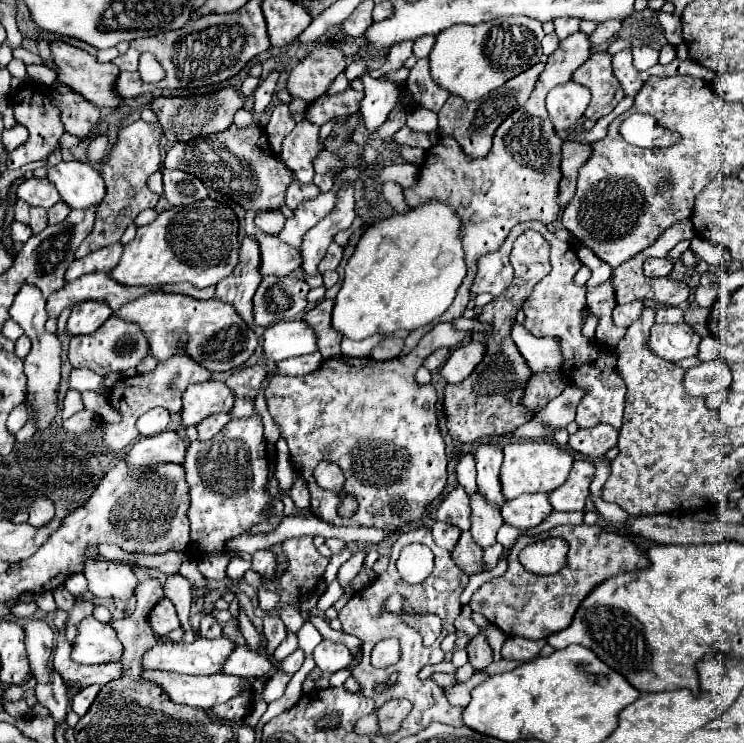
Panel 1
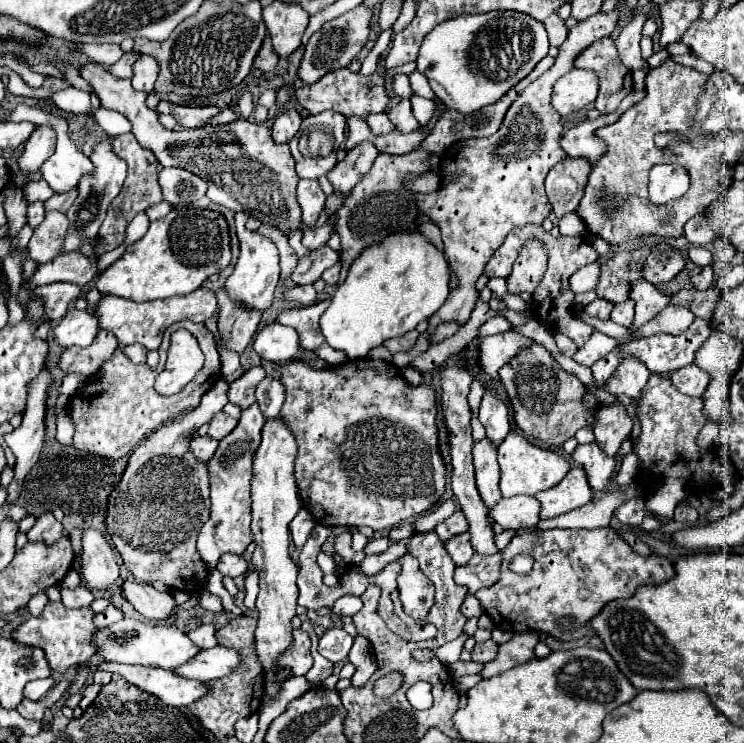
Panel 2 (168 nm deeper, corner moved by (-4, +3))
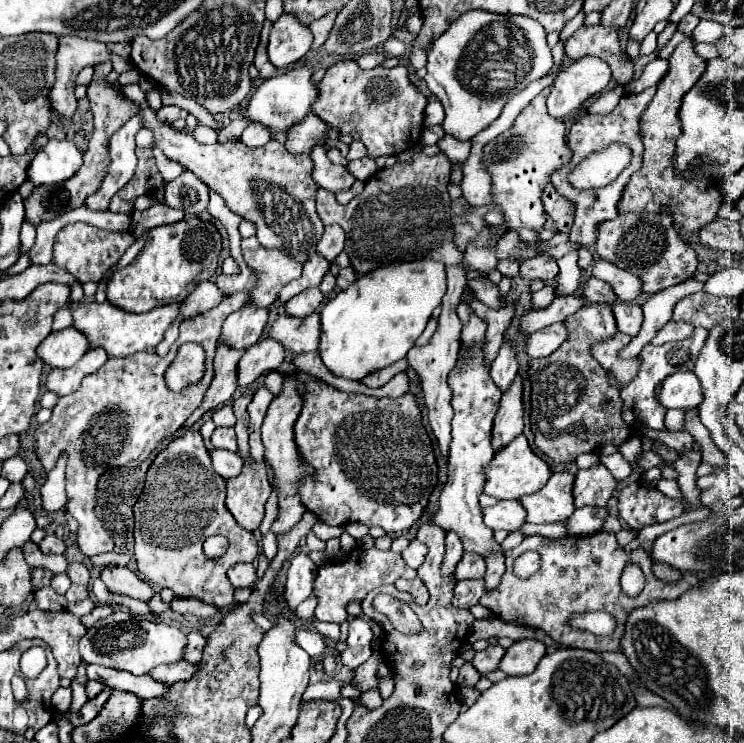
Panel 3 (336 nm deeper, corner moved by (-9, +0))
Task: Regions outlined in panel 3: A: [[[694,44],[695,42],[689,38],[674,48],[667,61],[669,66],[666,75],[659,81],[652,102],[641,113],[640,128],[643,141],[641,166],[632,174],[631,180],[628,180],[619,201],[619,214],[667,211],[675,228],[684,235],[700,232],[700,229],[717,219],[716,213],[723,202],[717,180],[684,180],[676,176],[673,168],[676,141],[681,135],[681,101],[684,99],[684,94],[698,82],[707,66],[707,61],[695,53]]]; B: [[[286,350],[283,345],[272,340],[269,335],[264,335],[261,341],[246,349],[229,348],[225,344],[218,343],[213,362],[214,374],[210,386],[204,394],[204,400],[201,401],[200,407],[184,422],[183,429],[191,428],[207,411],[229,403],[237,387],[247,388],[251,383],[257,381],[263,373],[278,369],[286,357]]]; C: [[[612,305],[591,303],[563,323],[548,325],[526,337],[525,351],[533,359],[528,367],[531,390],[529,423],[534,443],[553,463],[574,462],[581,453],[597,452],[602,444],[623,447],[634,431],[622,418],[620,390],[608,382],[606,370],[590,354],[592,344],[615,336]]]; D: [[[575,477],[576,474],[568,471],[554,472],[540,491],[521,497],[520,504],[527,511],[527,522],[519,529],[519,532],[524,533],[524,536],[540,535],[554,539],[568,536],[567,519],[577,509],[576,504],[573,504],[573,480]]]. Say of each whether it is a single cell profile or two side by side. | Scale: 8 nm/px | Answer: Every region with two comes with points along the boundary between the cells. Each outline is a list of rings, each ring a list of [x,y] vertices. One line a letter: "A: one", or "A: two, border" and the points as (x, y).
A: one
B: two, border (246, 349), (236, 363), (236, 383), (239, 386)
C: two, border (562, 323), (566, 330), (566, 338), (551, 353), (546, 356), (533, 358)
D: two, border (566, 521), (546, 523), (527, 522)

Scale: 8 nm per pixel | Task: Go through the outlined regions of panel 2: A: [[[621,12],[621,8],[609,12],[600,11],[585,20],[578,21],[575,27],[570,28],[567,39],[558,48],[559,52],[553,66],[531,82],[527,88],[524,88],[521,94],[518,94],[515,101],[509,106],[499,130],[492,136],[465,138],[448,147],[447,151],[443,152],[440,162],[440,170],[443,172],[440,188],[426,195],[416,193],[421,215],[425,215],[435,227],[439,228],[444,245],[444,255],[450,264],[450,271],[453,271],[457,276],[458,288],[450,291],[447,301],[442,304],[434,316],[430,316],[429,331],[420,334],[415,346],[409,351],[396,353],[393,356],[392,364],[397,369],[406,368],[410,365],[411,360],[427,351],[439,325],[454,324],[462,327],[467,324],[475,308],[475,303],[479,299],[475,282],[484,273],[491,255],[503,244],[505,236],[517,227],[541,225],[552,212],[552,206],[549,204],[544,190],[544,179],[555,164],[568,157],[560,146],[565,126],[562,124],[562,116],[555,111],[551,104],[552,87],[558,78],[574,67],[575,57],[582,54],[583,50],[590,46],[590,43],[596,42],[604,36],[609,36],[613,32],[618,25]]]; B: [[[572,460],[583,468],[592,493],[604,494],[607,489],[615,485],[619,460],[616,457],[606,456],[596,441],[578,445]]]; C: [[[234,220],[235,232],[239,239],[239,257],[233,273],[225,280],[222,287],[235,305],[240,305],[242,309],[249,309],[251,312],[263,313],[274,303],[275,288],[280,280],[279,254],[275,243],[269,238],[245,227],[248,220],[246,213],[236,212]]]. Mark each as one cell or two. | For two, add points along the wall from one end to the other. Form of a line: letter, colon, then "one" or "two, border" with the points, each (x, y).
A: one
B: one
C: one

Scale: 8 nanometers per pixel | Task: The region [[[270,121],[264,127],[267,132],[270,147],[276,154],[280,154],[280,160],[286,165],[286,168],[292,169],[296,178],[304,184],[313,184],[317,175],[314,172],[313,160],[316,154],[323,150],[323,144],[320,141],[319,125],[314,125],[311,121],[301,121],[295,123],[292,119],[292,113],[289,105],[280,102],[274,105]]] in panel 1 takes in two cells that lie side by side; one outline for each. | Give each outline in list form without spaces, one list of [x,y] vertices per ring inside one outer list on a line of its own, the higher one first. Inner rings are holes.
[[[280,102],[274,105],[270,121],[264,127],[267,132],[270,147],[276,154],[280,154],[283,138],[295,127],[295,121],[292,119],[292,113],[289,105]]]
[[[301,121],[295,124],[282,141],[280,160],[304,184],[313,184],[317,177],[313,160],[323,150],[319,128],[311,121]]]

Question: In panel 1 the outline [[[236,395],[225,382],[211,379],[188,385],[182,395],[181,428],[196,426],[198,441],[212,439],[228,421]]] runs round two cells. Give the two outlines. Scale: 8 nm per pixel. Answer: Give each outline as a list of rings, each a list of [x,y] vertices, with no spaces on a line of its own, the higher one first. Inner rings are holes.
[[[211,379],[188,385],[182,395],[181,428],[197,426],[200,421],[216,413],[229,413],[236,395],[225,382]]]
[[[216,413],[200,421],[197,424],[198,441],[207,441],[212,439],[232,417],[227,413]]]

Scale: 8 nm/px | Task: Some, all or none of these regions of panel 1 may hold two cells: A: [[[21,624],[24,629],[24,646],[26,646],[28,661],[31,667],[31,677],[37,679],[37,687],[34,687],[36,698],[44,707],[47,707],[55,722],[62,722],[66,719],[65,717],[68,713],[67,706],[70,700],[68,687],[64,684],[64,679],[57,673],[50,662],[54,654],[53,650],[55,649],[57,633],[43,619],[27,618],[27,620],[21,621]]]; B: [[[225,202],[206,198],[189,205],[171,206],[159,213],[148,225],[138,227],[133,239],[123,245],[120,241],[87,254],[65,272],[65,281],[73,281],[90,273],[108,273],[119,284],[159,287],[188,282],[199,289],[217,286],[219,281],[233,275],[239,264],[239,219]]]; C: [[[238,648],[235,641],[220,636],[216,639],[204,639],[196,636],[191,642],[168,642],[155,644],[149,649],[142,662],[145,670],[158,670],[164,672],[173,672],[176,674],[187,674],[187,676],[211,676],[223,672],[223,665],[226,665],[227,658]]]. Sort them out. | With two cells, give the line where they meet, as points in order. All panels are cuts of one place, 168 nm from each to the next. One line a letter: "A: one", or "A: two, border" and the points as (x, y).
A: one
B: two, border (124, 245), (121, 256), (110, 273)
C: one

